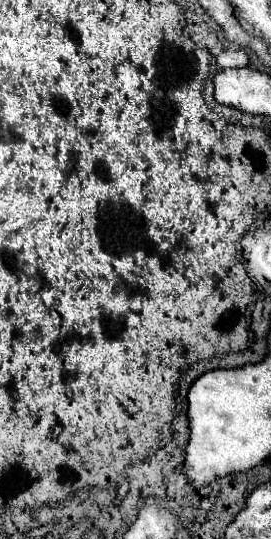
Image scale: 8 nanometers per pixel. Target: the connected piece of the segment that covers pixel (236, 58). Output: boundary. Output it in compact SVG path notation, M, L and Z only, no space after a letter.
M225 49L219 57L217 57L217 67L219 69L237 69L237 67L247 67L247 53L239 51L239 49Z

